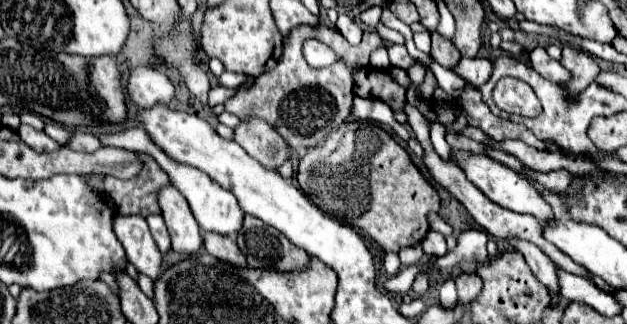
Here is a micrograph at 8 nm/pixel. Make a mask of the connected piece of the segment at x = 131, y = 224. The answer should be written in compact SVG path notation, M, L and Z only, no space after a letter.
M116 215L114 231L136 271L148 275L152 281L160 279L162 253L150 235L146 219L140 215Z

